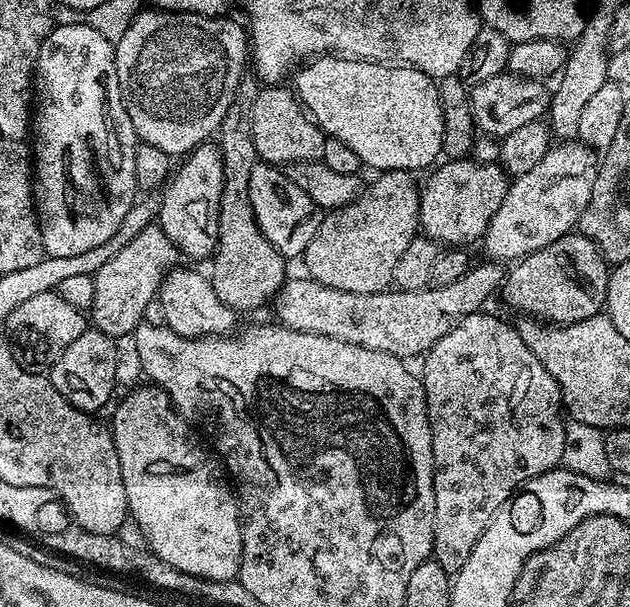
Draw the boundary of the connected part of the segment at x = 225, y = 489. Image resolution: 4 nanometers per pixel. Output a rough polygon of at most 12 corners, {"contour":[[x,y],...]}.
{"contour":[[157,387],[109,420],[151,555],[236,579],[243,525],[220,461]]}

